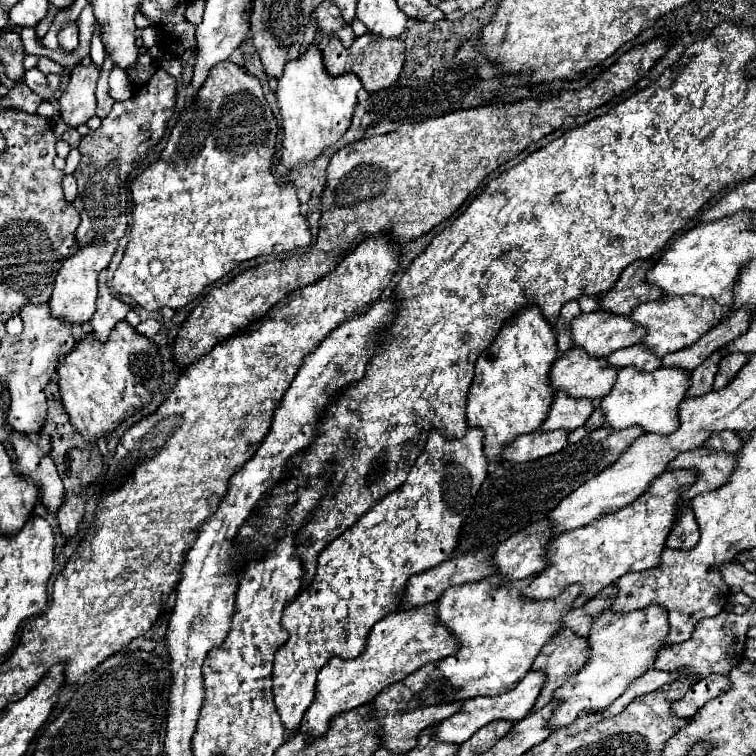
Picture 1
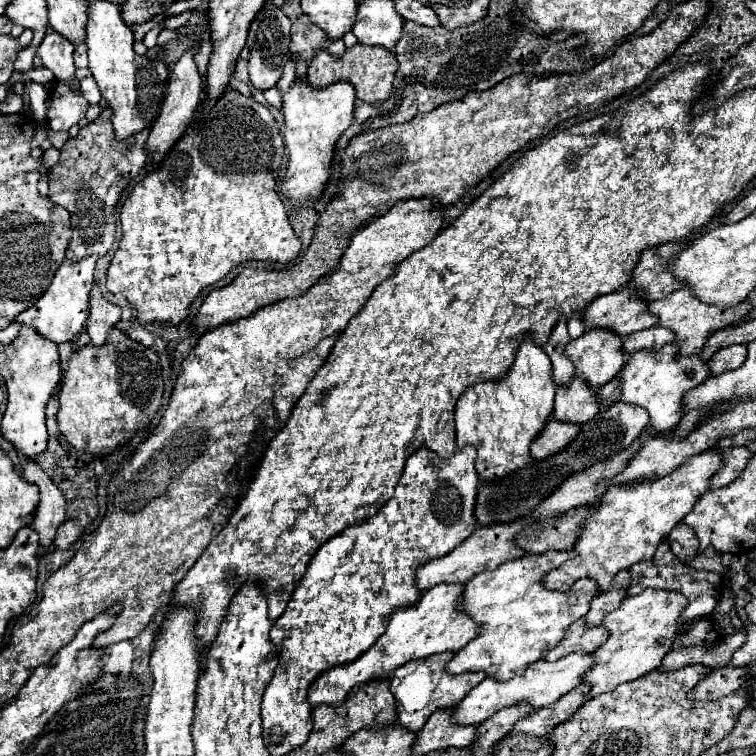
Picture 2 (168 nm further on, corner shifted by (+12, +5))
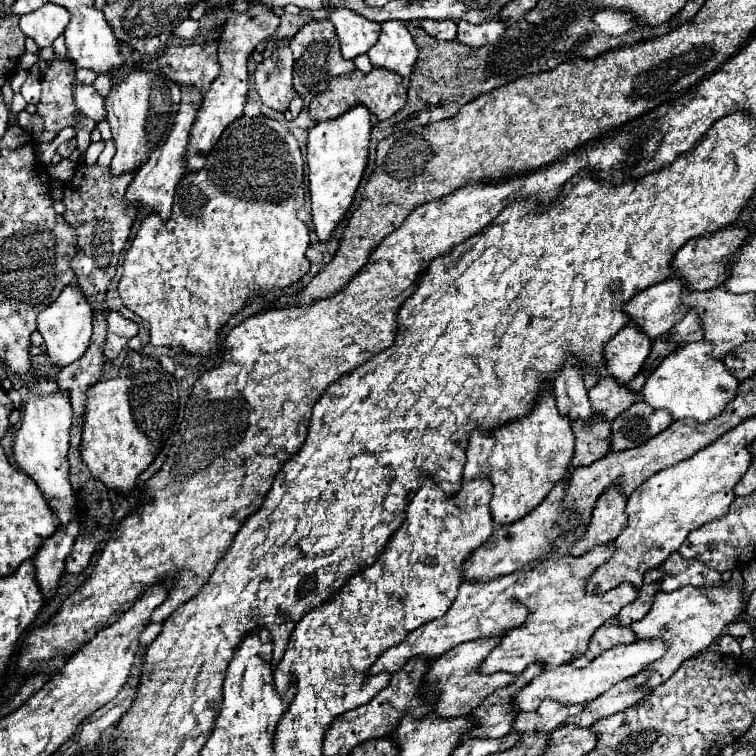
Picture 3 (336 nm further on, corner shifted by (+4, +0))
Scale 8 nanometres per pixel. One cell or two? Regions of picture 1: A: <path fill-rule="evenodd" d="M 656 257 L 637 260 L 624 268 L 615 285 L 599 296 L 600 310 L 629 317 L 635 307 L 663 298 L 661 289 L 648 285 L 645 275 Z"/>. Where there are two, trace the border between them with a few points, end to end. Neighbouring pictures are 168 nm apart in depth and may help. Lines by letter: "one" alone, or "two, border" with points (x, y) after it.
A: one

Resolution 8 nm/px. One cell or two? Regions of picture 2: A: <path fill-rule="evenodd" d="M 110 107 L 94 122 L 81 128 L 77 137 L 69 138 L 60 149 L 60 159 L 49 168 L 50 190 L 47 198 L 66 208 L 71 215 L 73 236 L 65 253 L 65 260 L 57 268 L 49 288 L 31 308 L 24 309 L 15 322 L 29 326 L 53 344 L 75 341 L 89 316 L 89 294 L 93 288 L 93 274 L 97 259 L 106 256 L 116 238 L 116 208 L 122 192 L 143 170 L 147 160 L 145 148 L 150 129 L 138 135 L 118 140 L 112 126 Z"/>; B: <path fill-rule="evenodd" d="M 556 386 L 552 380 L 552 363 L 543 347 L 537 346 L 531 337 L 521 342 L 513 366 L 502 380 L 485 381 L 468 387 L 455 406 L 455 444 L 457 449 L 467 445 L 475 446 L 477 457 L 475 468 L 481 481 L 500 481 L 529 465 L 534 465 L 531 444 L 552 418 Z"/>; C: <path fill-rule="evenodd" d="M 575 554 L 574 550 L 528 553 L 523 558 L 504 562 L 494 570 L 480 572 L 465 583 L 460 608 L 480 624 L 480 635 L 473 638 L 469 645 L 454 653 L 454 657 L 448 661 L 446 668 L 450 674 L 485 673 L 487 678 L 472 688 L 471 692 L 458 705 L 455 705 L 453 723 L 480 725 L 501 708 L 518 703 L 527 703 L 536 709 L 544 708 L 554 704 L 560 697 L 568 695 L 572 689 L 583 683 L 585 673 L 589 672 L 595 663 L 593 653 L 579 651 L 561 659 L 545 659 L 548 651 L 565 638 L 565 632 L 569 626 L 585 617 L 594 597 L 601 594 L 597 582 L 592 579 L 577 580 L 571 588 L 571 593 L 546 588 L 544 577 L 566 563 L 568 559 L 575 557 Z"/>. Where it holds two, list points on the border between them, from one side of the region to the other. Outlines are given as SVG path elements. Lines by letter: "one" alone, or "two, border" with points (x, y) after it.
A: two, border (97, 258), (94, 255), (88, 255), (76, 261), (65, 259)
B: one
C: two, border (544, 659), (533, 661), (526, 667), (524, 673), (515, 674), (505, 680), (487, 677)

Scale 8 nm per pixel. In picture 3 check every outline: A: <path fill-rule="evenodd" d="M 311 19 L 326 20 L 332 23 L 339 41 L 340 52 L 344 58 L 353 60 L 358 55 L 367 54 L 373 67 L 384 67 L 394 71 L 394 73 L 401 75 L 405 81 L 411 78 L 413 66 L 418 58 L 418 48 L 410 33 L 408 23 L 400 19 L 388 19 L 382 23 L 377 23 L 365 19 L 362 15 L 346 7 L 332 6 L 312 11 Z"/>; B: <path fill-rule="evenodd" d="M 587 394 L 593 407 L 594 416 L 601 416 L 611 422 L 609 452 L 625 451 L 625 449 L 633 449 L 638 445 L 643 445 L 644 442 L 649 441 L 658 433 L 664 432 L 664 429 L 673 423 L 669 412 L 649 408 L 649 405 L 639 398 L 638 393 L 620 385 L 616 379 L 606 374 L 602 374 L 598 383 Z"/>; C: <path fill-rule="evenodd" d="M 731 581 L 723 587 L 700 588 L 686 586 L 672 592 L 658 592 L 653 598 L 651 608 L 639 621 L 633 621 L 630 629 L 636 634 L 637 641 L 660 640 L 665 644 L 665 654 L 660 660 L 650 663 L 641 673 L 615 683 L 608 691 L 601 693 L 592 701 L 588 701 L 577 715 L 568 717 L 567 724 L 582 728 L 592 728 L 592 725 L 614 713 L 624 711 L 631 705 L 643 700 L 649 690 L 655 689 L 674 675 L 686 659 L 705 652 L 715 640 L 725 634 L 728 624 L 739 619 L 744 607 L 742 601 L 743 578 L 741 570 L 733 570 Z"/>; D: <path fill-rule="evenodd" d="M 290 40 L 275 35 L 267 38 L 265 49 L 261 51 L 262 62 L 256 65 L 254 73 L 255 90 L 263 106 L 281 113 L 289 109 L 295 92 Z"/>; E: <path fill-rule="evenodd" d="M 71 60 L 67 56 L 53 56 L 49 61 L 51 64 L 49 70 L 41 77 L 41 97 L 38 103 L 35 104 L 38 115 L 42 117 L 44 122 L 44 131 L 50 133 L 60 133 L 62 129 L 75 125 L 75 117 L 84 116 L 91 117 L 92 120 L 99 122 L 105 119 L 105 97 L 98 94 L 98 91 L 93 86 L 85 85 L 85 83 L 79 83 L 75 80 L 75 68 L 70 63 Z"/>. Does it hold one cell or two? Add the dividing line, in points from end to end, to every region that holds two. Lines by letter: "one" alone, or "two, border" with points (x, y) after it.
A: two, border (381, 23), (375, 43), (366, 51), (367, 53)
B: two, border (639, 398), (624, 409), (610, 421)
C: two, border (643, 672), (648, 675), (639, 687), (648, 690)
D: one
E: two, border (74, 79), (71, 84), (72, 99), (81, 113)

